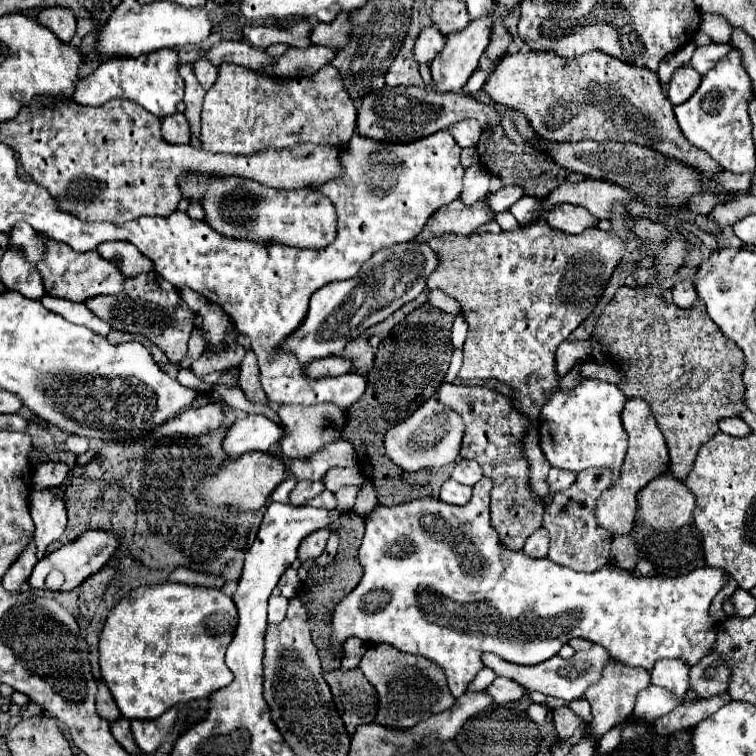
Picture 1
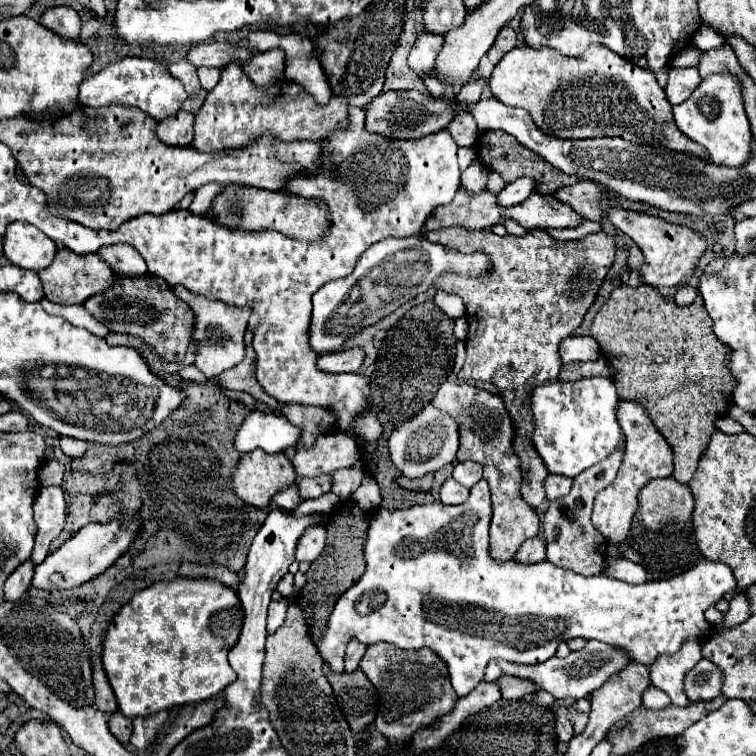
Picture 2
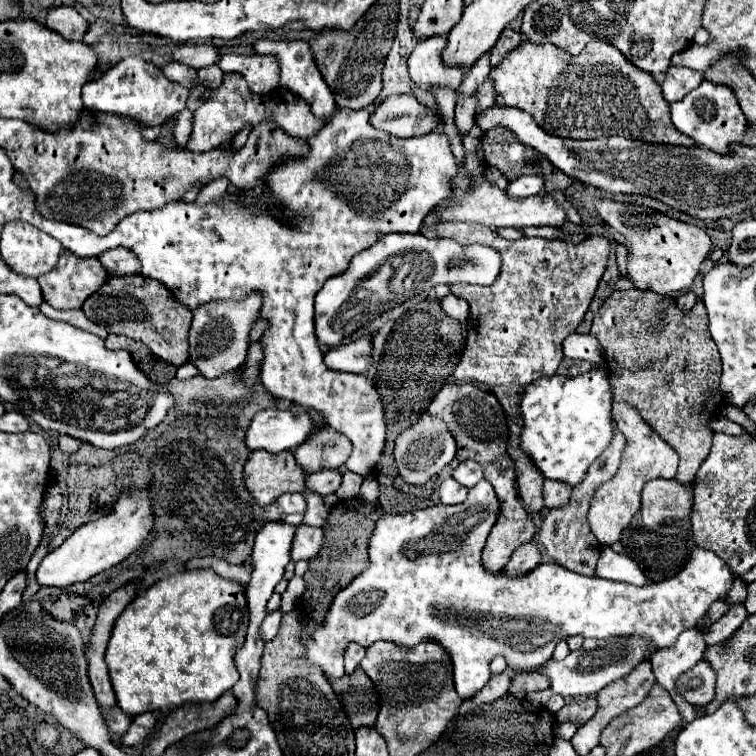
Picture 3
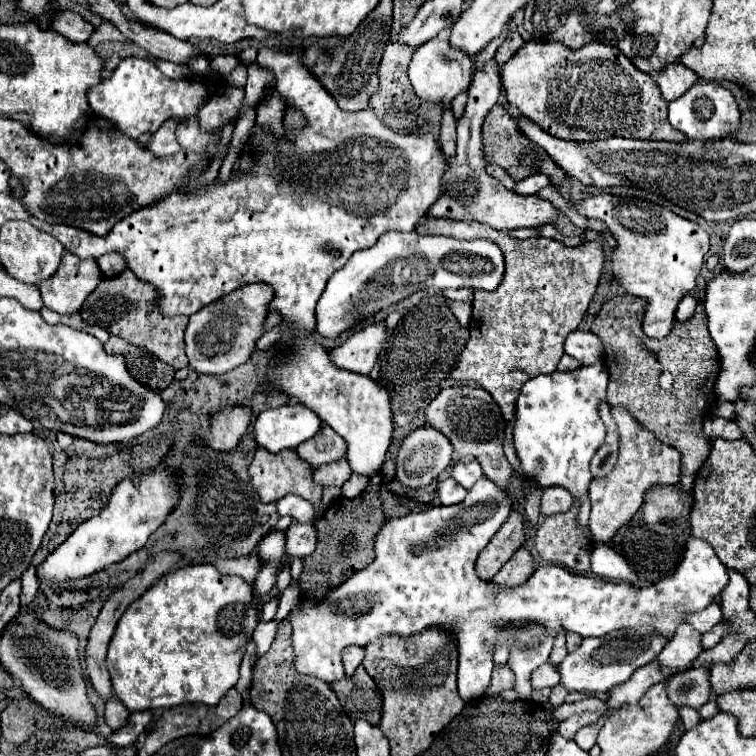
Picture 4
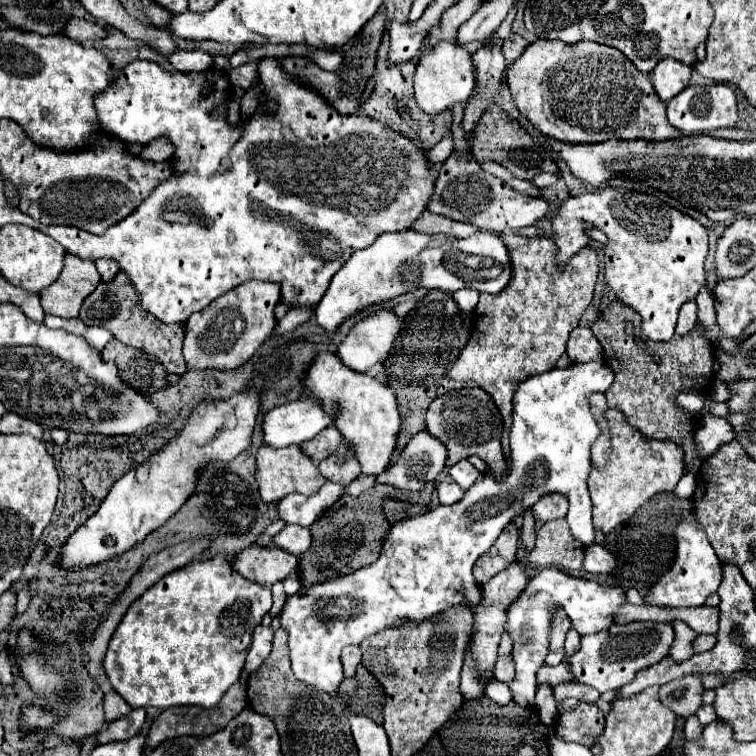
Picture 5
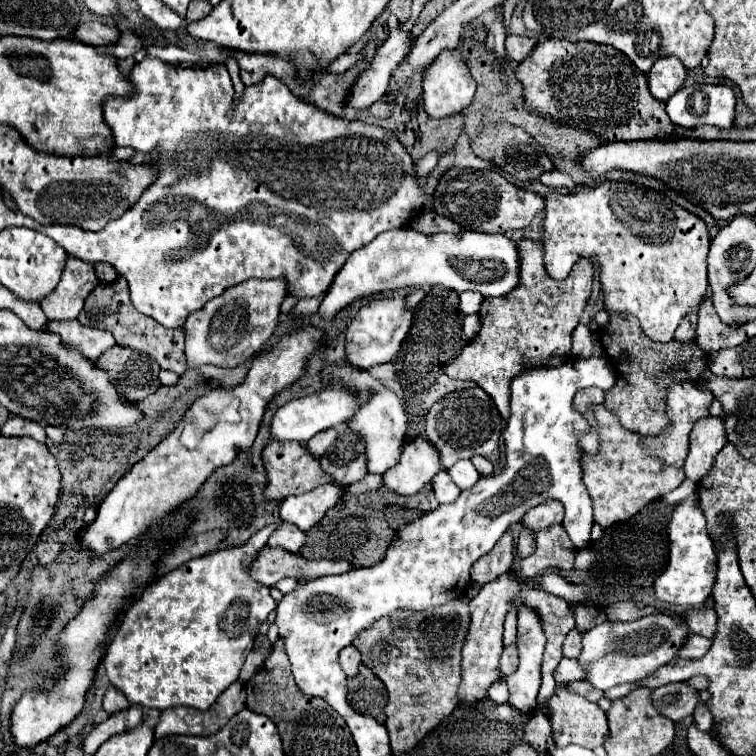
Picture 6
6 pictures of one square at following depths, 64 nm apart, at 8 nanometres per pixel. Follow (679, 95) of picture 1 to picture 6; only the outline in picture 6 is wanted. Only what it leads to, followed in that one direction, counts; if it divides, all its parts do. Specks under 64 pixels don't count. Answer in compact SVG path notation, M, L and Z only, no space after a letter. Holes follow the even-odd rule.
M664 56L648 72L650 92L654 98L666 102L676 90L684 86L686 78L688 78L688 68L684 68L684 64L676 60L676 56Z

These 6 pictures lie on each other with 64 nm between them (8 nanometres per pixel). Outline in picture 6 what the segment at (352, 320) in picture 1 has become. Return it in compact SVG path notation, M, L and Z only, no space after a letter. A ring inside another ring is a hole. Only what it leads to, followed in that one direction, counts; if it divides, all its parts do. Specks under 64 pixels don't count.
M412 228L390 230L374 238L368 246L350 254L336 274L328 294L320 304L322 320L332 322L336 314L360 298L370 298L400 288L442 286L454 292L476 290L486 296L504 296L518 284L518 250L504 234L480 234L466 230L462 234L426 236Z

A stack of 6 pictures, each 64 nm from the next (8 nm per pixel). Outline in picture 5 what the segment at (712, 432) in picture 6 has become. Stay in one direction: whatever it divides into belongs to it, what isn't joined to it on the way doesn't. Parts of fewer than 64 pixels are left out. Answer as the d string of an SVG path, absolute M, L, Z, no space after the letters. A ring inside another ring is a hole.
M704 416L696 426L696 440L698 440L698 452L702 452L702 460L706 460L720 444L732 442L736 438L736 432L732 432L732 426L726 418L718 416Z

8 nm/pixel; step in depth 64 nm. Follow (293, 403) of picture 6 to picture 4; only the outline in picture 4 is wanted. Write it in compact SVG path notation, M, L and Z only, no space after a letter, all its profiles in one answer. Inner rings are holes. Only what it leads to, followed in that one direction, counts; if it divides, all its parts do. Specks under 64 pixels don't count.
M302 404L264 410L254 422L254 442L268 452L298 448L310 440L322 426L322 420Z

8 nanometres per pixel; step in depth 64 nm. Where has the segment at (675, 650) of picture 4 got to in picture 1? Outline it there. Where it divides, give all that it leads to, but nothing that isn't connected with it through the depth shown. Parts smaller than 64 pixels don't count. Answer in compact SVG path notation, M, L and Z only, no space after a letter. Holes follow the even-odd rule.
M660 660L650 672L652 684L674 692L678 698L682 698L688 690L688 674L690 668L682 660Z

